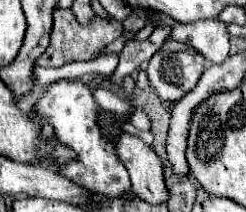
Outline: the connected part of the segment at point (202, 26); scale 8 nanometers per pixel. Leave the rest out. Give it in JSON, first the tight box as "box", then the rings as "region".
{"box":[170,19,230,63],"region":[[[200,19],[194,23],[180,23],[174,21],[170,37],[176,41],[186,41],[194,45],[194,49],[202,51],[202,55],[210,63],[222,63],[230,51],[230,35],[226,23],[218,19]]]}

